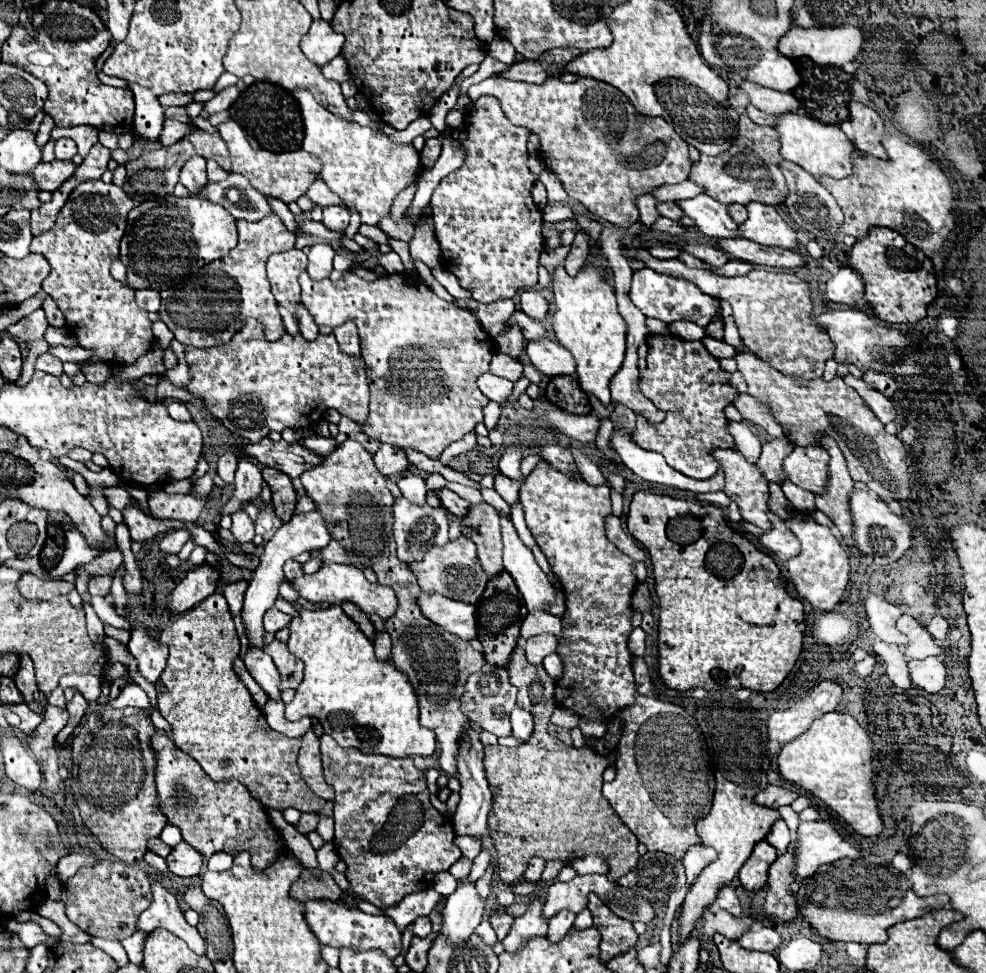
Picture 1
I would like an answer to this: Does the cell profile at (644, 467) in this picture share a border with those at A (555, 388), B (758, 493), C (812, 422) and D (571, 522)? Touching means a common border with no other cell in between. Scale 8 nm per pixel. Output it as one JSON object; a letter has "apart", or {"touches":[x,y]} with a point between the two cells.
{"A":"apart","B":{"touches":[724,477]},"C":"apart","D":"apart"}

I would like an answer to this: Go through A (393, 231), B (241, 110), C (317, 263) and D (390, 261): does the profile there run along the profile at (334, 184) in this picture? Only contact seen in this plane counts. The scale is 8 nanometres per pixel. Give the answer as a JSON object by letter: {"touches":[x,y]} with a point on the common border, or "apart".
{"A":{"touches":[381,218]},"B":{"touches":[301,117]},"C":"apart","D":"apart"}

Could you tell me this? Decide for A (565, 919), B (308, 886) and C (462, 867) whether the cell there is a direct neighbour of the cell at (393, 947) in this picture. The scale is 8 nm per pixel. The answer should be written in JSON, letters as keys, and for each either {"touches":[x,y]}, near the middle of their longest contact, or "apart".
{"A":"apart","B":{"touches":[323,898]},"C":"apart"}

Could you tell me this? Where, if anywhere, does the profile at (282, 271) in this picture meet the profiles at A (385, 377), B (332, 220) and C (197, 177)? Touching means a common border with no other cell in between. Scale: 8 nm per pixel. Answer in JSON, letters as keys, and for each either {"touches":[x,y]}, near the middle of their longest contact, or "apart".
{"A":{"touches":[300,285]},"B":"apart","C":"apart"}

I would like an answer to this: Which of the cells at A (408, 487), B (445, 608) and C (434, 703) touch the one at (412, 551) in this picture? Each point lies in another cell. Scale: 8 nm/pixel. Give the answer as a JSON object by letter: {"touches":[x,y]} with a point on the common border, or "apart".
{"A":{"touches":[413,501]},"B":"apart","C":{"touches":[393,537]}}

